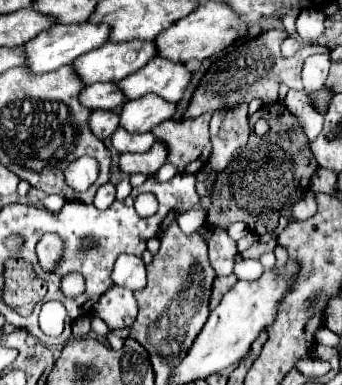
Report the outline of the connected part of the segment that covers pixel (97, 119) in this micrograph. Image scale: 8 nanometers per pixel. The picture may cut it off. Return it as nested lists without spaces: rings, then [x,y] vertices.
[[[94,110],[90,116],[90,128],[100,140],[106,140],[118,128],[118,114],[110,110]]]

